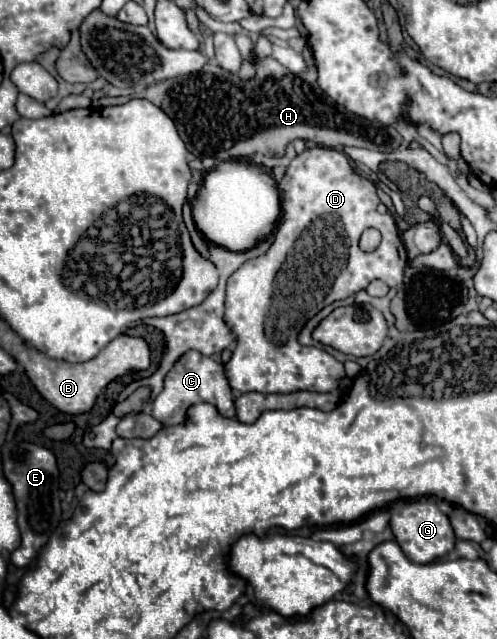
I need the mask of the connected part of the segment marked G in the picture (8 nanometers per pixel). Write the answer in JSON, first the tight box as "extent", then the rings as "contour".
{"extent":[391,497,455,563],"contour":[[[429,497],[406,499],[391,505],[391,531],[403,553],[413,563],[431,563],[433,559],[447,555],[455,545],[455,535],[447,515],[441,513],[436,502]]]}

